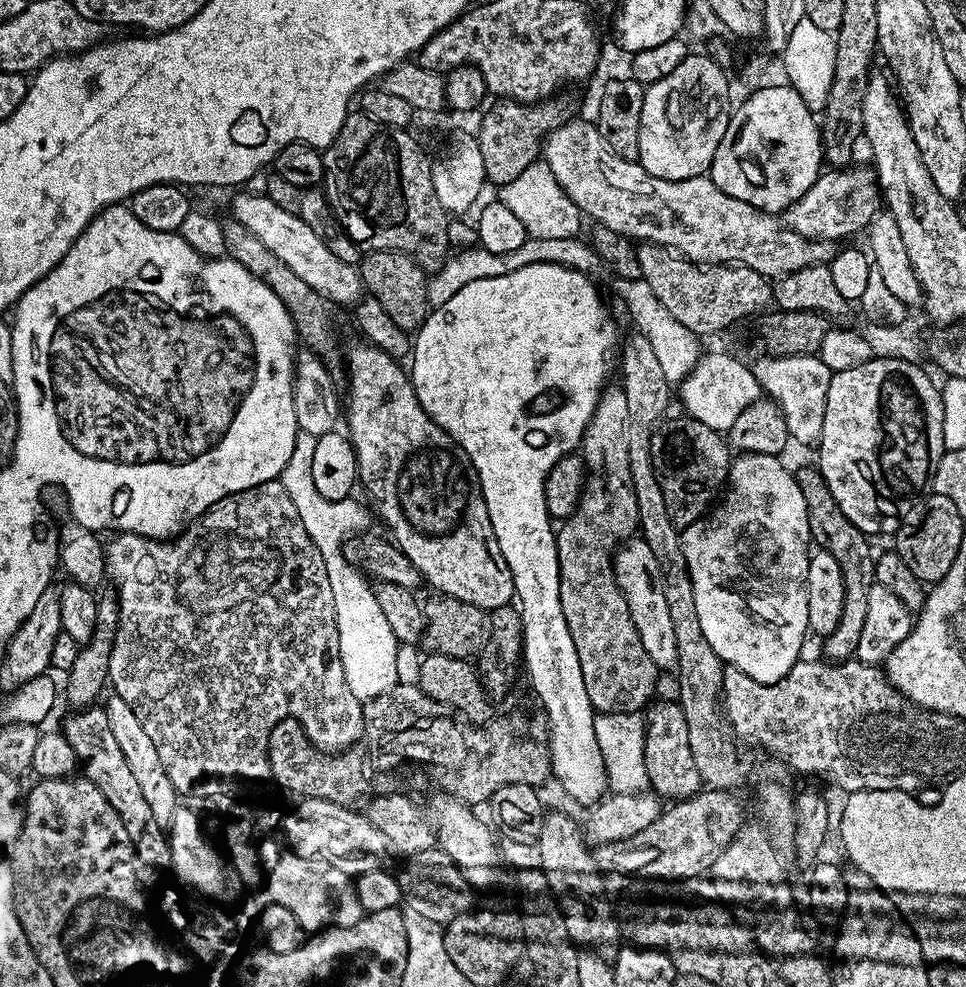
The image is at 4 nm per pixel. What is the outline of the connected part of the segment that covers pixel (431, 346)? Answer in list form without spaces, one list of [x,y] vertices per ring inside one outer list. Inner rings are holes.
[[[538,262],[536,265],[522,266],[521,269],[512,270],[508,274],[502,274],[501,277],[494,278],[481,278],[478,281],[472,281],[468,285],[463,286],[448,302],[444,302],[441,305],[433,307],[428,313],[428,317],[424,320],[417,332],[414,334],[414,343],[411,345],[411,359],[420,360],[420,380],[418,376],[418,391],[420,394],[420,405],[426,410],[428,417],[433,420],[438,427],[447,434],[449,438],[453,440],[465,454],[468,455],[468,460],[472,463],[472,468],[476,472],[476,477],[480,479],[480,489],[484,495],[484,501],[486,502],[486,510],[490,514],[490,526],[494,526],[494,538],[498,538],[498,546],[502,546],[502,554],[506,558],[506,562],[510,566],[510,574],[512,575],[512,581],[516,587],[515,599],[518,601],[518,607],[520,610],[520,617],[522,618],[522,626],[524,627],[524,647],[522,649],[522,668],[523,671],[528,671],[528,680],[532,683],[532,688],[536,691],[537,696],[540,698],[540,704],[544,707],[544,716],[548,719],[548,732],[546,728],[546,739],[548,741],[548,750],[550,753],[550,772],[558,783],[564,787],[564,792],[572,800],[577,800],[580,804],[588,804],[592,806],[597,803],[609,791],[606,766],[603,764],[602,751],[598,748],[598,741],[594,734],[594,720],[595,713],[590,702],[590,694],[586,694],[586,682],[582,682],[582,662],[578,662],[578,650],[574,646],[574,638],[570,638],[570,626],[566,626],[566,614],[562,614],[562,602],[560,601],[560,571],[558,570],[558,550],[556,549],[556,532],[554,531],[553,521],[550,519],[548,511],[546,510],[546,494],[544,493],[544,483],[546,478],[550,474],[550,470],[554,466],[554,462],[558,462],[565,454],[572,454],[580,447],[581,440],[584,439],[584,431],[586,426],[590,422],[590,418],[594,414],[594,410],[598,406],[601,395],[606,387],[606,381],[608,376],[608,363],[613,363],[614,353],[618,348],[618,340],[616,344],[616,324],[612,321],[612,316],[608,313],[608,308],[604,305],[604,300],[600,297],[601,289],[597,287],[595,283],[592,283],[584,276],[583,273],[576,269],[567,268],[564,265],[551,264],[550,262]]]

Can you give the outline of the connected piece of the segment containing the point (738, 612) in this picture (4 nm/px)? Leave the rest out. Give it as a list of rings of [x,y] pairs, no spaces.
[[[757,452],[737,455],[728,469],[722,499],[682,532],[684,553],[694,586],[698,626],[702,626],[706,642],[714,646],[714,654],[718,654],[727,667],[742,670],[742,674],[763,684],[773,684],[790,674],[796,661],[801,659],[804,636],[809,635],[806,570],[810,555],[810,526],[806,498],[802,498],[799,479],[784,469],[782,461],[780,456]]]

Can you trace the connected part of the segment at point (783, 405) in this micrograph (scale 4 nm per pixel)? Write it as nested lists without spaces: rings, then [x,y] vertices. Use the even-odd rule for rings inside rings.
[[[761,355],[757,364],[751,365],[754,378],[761,386],[763,395],[773,400],[782,410],[788,427],[788,435],[800,444],[815,445],[822,434],[822,418],[826,418],[826,390],[830,390],[833,371],[815,356]]]

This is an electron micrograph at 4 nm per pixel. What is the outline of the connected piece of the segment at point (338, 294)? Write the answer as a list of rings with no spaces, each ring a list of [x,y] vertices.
[[[247,190],[237,191],[236,194],[232,200],[231,215],[239,224],[246,226],[246,230],[250,230],[250,234],[254,234],[254,238],[258,238],[262,246],[266,246],[266,250],[286,262],[286,266],[290,266],[290,270],[294,270],[294,274],[302,278],[302,282],[306,282],[306,286],[310,286],[318,295],[336,306],[352,306],[361,299],[365,287],[360,280],[357,265],[347,264],[342,262],[342,258],[336,257],[330,251],[330,246],[326,246],[326,242],[322,242],[322,238],[318,238],[318,234],[314,234],[314,230],[310,230],[310,226],[306,226],[302,218],[294,218],[294,214],[286,214],[282,206],[274,206],[267,194]]]

